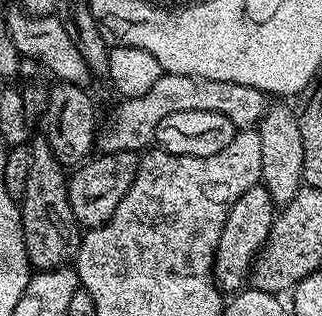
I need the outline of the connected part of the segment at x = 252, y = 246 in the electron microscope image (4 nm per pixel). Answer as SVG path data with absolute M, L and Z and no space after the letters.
M260 183L252 185L243 191L243 195L239 195L239 199L235 199L235 207L231 207L227 223L223 223L223 235L219 235L219 247L213 256L213 280L218 289L237 291L250 280L253 261L265 246L274 216L275 206L271 195Z

